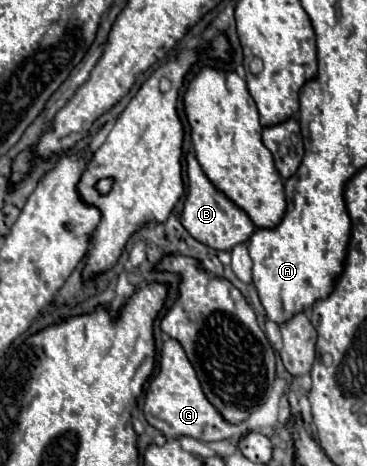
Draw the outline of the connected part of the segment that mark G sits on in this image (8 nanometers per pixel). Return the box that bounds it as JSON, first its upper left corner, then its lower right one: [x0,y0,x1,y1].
[143,338,247,442]

